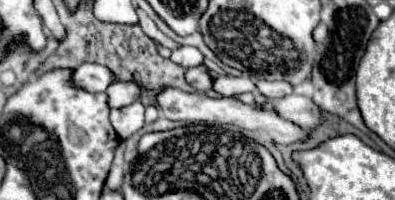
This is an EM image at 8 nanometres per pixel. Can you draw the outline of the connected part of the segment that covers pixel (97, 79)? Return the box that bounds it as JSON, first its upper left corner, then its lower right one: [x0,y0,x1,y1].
[71,64,115,92]

